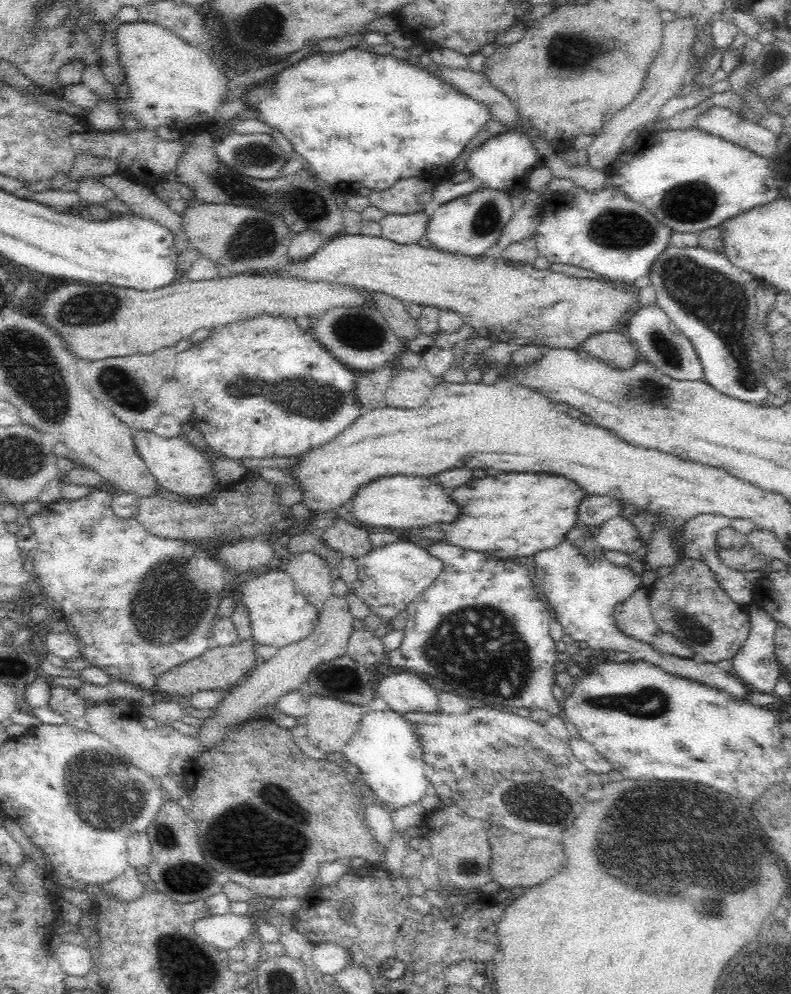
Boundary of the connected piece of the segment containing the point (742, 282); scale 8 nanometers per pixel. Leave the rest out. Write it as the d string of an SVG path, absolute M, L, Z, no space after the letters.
M671 243L656 256L647 276L656 292L655 302L671 318L678 331L692 343L704 371L702 381L726 396L747 403L758 404L764 398L770 398L764 383L762 357L752 334L759 311L755 297L756 289L761 284L759 279L734 266L725 253L706 250L700 246L678 247Z

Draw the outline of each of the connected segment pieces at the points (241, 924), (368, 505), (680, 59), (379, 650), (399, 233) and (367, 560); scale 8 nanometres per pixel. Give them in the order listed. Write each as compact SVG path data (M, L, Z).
M230 912L221 915L210 914L193 924L194 932L203 941L225 951L251 939L255 927L247 914Z
M380 476L362 486L352 496L352 518L367 527L385 527L389 530L420 529L432 524L452 522L460 516L460 508L448 498L446 490L432 477Z
M692 17L675 19L665 23L661 48L652 66L648 67L648 74L644 78L644 86L638 96L620 113L610 120L606 126L594 137L593 142L585 148L588 166L594 169L606 170L621 153L622 142L633 130L652 124L658 117L663 106L680 92L685 75L689 70L691 47L694 43L694 29L696 21Z
M358 629L350 634L345 654L364 666L376 663L385 650L382 639L374 635L374 631Z
M426 211L410 214L387 214L379 220L382 237L398 244L417 243L426 232L428 224Z
M396 542L373 550L355 559L358 568L357 581L354 581L351 592L370 609L370 613L380 616L383 623L402 611L406 611L420 594L438 579L442 573L442 562L429 556L424 547L412 542Z

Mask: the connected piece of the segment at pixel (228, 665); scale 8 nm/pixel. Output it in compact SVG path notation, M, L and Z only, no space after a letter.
M250 638L247 641L236 642L225 647L211 645L202 656L196 656L196 658L182 662L175 667L171 667L167 672L161 673L156 678L154 689L164 691L169 695L190 695L201 690L230 688L259 664L256 655L254 655L254 649L252 649L255 643Z

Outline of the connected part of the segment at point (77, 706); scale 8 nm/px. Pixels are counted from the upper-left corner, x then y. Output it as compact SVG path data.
M62 686L50 688L48 706L52 711L64 716L66 723L80 730L89 730L88 721L84 716L88 702L74 693L72 688Z

